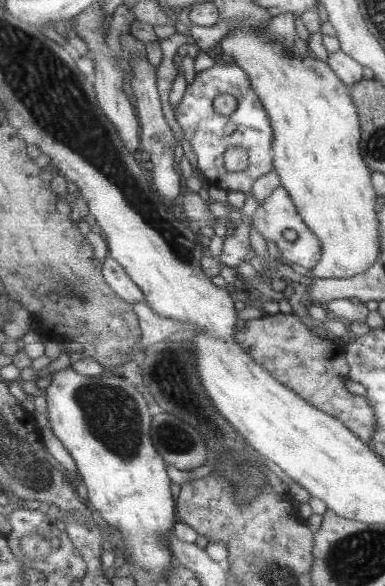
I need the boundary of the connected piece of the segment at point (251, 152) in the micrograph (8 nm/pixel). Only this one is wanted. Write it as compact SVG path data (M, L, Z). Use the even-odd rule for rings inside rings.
M216 63L196 74L192 83L187 84L183 99L174 108L174 114L182 125L185 138L192 146L198 168L210 186L229 191L241 191L249 195L252 184L272 170L273 127L270 126L266 107L258 93L251 86L248 72L238 63ZM220 94L232 94L239 100L238 108L230 115L220 115L214 109L214 98ZM228 146L241 146L248 152L248 167L242 172L231 172L224 164Z

